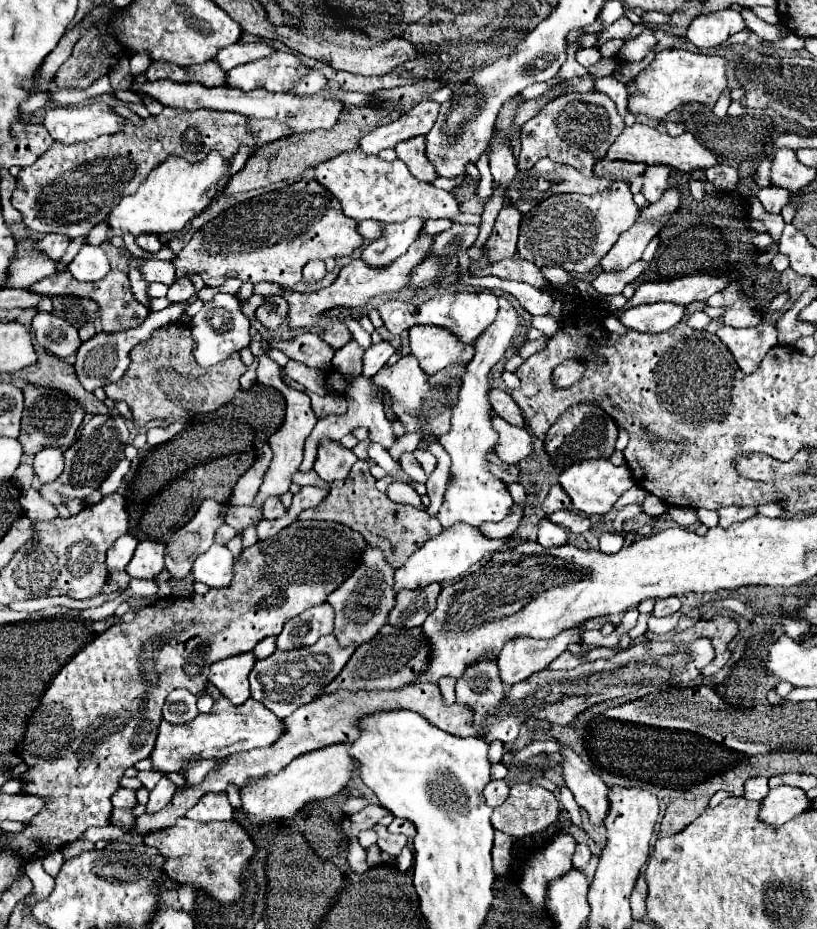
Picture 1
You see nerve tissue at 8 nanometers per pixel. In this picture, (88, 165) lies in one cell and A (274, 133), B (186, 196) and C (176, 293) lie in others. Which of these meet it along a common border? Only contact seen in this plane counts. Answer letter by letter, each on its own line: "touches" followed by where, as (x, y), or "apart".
A: touches (251, 133)
B: touches (160, 163)
C: apart

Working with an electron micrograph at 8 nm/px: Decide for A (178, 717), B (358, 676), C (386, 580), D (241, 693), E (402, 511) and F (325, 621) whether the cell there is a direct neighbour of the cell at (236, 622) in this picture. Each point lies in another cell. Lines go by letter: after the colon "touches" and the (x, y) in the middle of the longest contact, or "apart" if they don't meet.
A: touches (173, 690)
B: apart
C: touches (349, 576)
D: touches (225, 658)
E: touches (341, 523)
F: touches (297, 614)

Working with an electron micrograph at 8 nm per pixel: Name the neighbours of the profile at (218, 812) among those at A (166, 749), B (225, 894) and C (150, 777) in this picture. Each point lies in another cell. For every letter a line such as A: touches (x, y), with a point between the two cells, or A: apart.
A: apart
B: touches (207, 822)
C: apart

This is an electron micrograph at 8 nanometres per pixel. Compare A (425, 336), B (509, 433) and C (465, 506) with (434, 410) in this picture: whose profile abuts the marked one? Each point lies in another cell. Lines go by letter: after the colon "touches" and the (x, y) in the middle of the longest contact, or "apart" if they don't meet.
A: touches (435, 372)
B: apart
C: touches (455, 403)

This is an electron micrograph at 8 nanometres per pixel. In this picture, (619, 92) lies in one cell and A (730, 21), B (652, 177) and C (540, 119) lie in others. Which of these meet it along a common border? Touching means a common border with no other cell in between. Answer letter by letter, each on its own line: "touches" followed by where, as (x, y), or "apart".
A: apart
B: apart
C: touches (611, 100)

